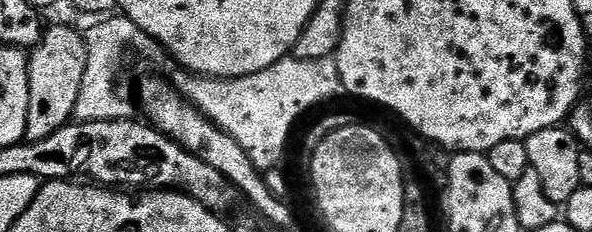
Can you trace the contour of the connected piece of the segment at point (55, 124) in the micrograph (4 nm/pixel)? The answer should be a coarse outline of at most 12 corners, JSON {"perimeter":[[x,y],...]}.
{"perimeter":[[52,25],[28,58],[25,138],[73,120],[88,43]]}

